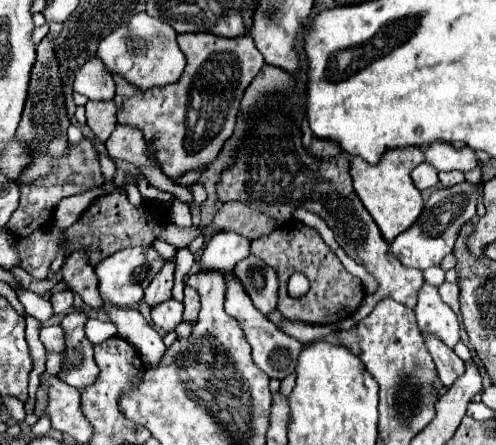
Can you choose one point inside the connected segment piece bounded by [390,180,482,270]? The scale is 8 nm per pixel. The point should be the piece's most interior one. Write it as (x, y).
(424, 244)

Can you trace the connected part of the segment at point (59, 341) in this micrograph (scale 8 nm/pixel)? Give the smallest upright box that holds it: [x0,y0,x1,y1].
[40,326,64,354]

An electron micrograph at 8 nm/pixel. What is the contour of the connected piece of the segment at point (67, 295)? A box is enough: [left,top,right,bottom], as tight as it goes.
[50,290,72,314]

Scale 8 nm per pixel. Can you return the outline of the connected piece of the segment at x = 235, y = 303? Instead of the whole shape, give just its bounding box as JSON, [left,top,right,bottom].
[224,274,302,380]

